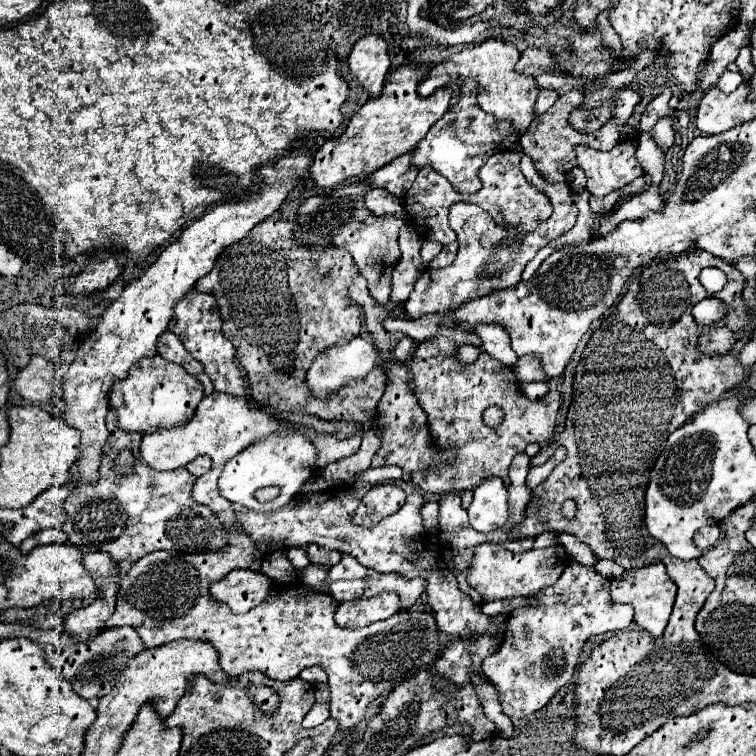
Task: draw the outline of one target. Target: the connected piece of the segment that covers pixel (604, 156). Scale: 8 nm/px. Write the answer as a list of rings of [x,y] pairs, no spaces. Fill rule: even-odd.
[[[636,140],[626,142],[626,144],[616,144],[610,152],[598,152],[588,146],[576,146],[576,150],[574,150],[576,152],[576,166],[580,166],[584,170],[586,178],[588,178],[586,188],[592,196],[606,196],[612,190],[618,190],[618,188],[626,186],[630,180],[644,174],[642,166],[636,160],[636,146],[638,146]]]

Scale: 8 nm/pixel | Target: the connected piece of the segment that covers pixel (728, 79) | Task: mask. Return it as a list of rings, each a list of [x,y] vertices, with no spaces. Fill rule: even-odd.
[[[726,70],[726,72],[718,78],[718,84],[716,84],[716,86],[718,86],[722,92],[732,92],[732,90],[736,90],[742,82],[744,82],[744,78],[742,78],[740,72],[730,72],[730,70]]]

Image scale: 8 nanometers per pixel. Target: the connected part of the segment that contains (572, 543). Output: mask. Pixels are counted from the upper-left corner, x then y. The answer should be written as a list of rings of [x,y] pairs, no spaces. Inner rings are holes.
[[[560,534],[560,542],[564,544],[568,556],[574,560],[574,562],[580,562],[584,566],[594,566],[598,562],[598,558],[594,556],[594,552],[590,550],[588,544],[580,542],[576,536],[572,534]]]

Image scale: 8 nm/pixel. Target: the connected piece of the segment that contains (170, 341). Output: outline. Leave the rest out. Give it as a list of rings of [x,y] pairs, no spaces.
[[[164,332],[160,336],[158,354],[162,354],[166,360],[170,360],[174,364],[180,364],[190,374],[200,374],[202,372],[202,364],[198,360],[194,360],[190,356],[190,352],[186,352],[186,348],[180,344],[180,340],[174,334],[170,334],[170,332]]]

